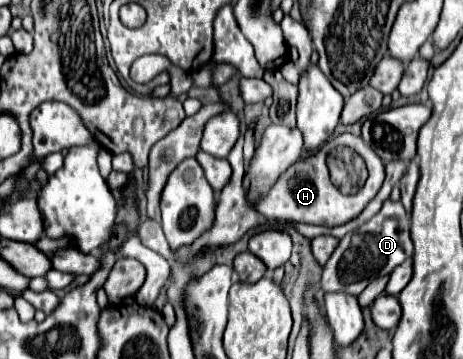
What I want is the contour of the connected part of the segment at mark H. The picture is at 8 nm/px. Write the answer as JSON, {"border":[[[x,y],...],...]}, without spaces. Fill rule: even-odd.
{"border":[[[341,134],[337,138],[331,138],[325,142],[325,146],[311,158],[307,160],[299,160],[295,162],[279,180],[277,184],[269,190],[269,194],[265,198],[261,198],[255,208],[257,212],[261,212],[265,218],[275,218],[275,220],[293,220],[293,222],[303,222],[303,224],[321,224],[321,226],[339,226],[343,222],[349,222],[351,218],[359,216],[363,212],[363,208],[375,198],[375,194],[379,192],[381,184],[385,180],[385,166],[381,162],[381,158],[359,138],[353,134]],[[335,146],[349,146],[353,148],[357,154],[361,156],[369,156],[369,178],[365,182],[365,186],[355,194],[355,196],[345,196],[341,194],[329,178],[329,170],[327,170],[327,154],[335,148]]]}

